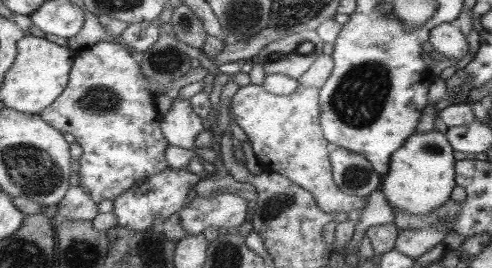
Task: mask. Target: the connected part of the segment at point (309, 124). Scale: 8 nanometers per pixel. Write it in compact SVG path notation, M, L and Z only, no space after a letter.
M248 84L240 87L231 98L230 112L234 121L244 130L257 161L264 171L276 172L285 175L294 183L309 191L315 199L316 206L322 213L350 213L362 212L367 205L367 196L348 195L344 193L333 180L332 166L329 158L330 152L337 146L331 144L323 134L320 123L319 89L298 84L290 95L274 95L268 93L263 86Z

